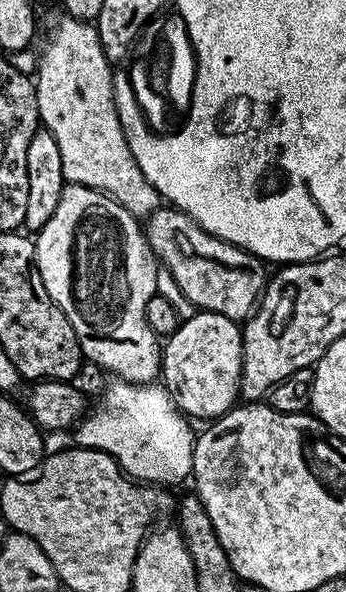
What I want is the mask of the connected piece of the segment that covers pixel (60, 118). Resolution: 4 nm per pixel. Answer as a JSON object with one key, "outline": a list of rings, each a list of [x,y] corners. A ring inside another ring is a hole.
{"outline":[[[61,16],[57,27],[50,32],[41,50],[41,59],[37,62],[37,117],[40,125],[49,130],[51,136],[55,136],[55,144],[59,144],[59,156],[63,156],[63,176],[68,185],[97,190],[127,208],[127,212],[131,212],[134,218],[145,220],[159,209],[163,199],[145,179],[139,164],[135,164],[131,148],[127,148],[127,136],[121,127],[119,112],[115,112],[114,77],[114,67],[99,44],[96,25],[80,22],[78,18]]]}

